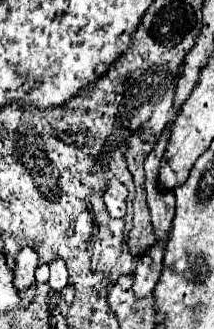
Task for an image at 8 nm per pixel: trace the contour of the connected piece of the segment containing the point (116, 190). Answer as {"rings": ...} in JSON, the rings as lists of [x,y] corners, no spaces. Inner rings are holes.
{"rings":[[[112,179],[106,185],[106,189],[104,189],[104,205],[106,205],[112,219],[120,219],[120,217],[126,215],[126,195],[128,195],[128,189],[120,181]]]}

